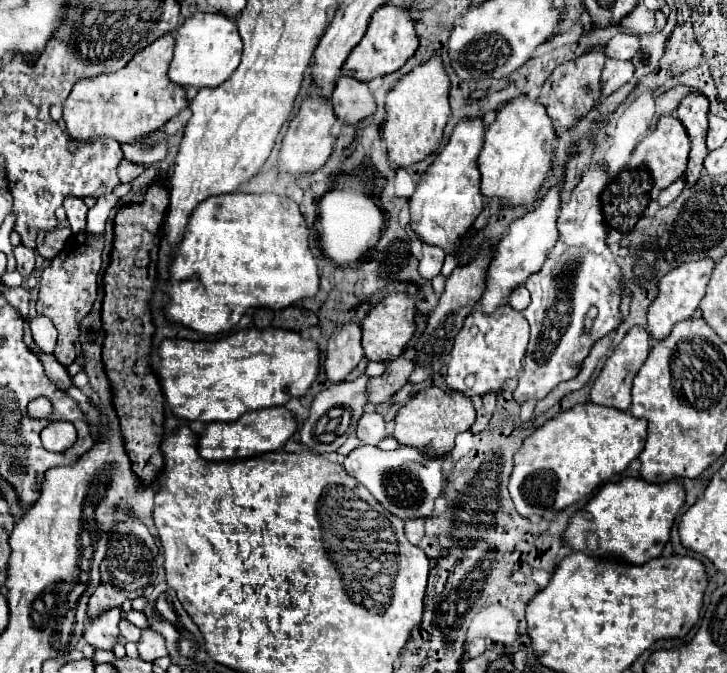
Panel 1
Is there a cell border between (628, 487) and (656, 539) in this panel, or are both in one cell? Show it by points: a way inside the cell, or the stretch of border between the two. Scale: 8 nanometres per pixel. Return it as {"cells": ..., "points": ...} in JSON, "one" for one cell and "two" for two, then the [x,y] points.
{"cells":"one","points":[[642,500],[645,525]]}

